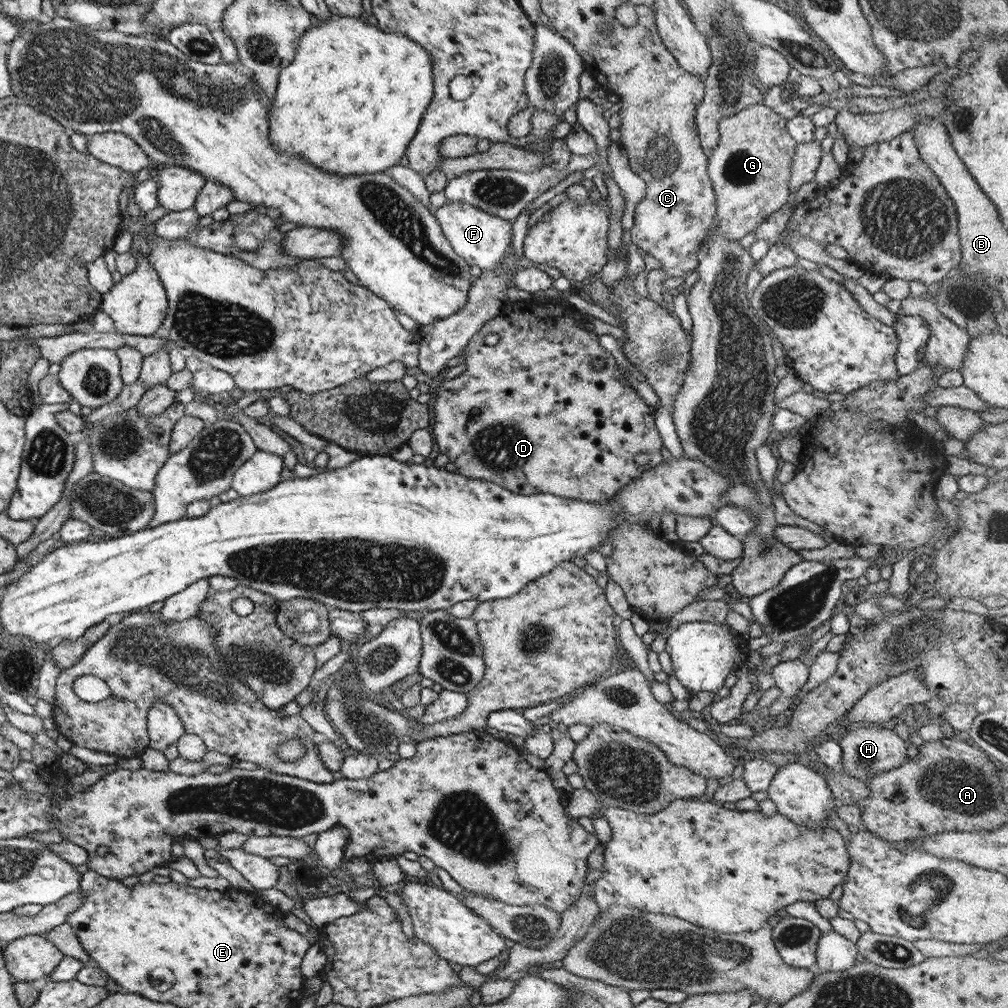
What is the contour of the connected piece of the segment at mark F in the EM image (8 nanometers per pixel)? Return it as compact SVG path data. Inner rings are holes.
M446 201L435 209L434 214L454 253L466 260L469 266L478 266L482 271L496 270L513 246L512 222L478 210L472 204Z

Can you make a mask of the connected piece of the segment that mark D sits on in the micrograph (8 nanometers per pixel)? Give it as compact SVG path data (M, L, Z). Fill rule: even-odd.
M534 298L532 304L530 302L522 302L511 301L510 299L505 300L504 306L500 307L500 312L497 314L496 318L490 319L488 322L482 325L482 328L468 341L466 347L464 347L463 354L466 356L464 360L464 364L466 365L466 370L464 370L463 374L460 374L457 378L453 380L445 380L438 388L438 396L436 396L436 400L434 400L434 438L436 439L436 444L439 446L440 454L446 454L449 456L450 462L454 462L457 466L456 472L466 476L466 477L474 477L474 479L484 479L484 481L490 481L499 485L502 485L506 489L521 494L521 495L533 495L536 493L544 493L551 494L562 497L571 497L574 500L582 500L582 502L592 502L592 504L598 504L598 506L606 506L608 502L612 502L612 496L616 496L618 492L622 490L624 487L628 487L628 484L632 483L633 480L636 480L644 474L644 472L648 472L652 466L658 466L660 462L664 461L664 458L660 454L660 449L662 448L662 439L660 433L658 432L657 426L655 425L655 414L652 411L652 407L646 404L646 402L642 399L640 394L632 387L630 380L622 374L620 369L618 369L618 363L614 360L612 354L606 351L599 343L598 343L598 335L592 333L592 331L586 329L584 327L585 322L584 313L580 313L579 311L575 311L572 307L566 306L562 304L558 304L557 302L552 301L540 301L538 298ZM487 334L499 334L498 343L495 344L494 347L490 347L484 344L484 336ZM594 358L601 358L605 361L604 368L594 369L592 361ZM639 452L645 452L650 457L650 462L645 465L639 465L635 462L635 455Z

